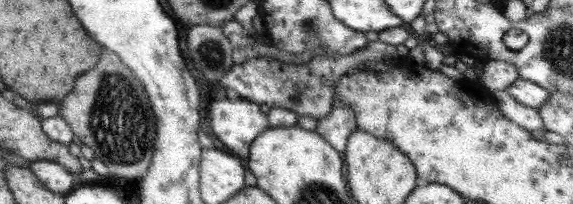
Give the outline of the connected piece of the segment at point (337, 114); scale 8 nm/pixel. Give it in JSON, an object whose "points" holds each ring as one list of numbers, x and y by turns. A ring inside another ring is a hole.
{"points":[[332,100,331,109,324,118,316,120,314,129,333,149,344,153,351,131,356,128,353,110,341,100]]}

